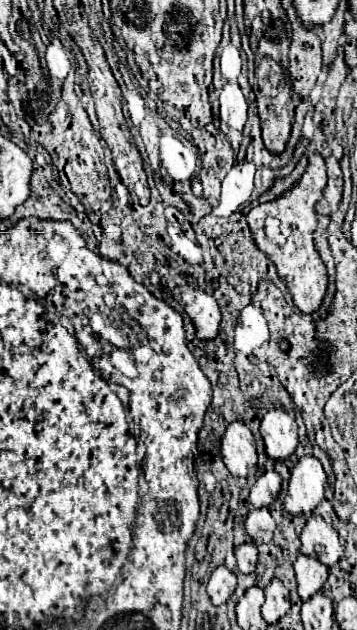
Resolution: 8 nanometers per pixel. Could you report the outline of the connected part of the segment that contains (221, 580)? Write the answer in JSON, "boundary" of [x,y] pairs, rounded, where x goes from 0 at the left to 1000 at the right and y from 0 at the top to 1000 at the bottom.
{"boundary":[[[627,895],[605,898],[583,921],[583,946],[594,949],[594,956],[605,962],[627,959],[650,946],[655,933],[661,933],[661,911],[639,905]]]}

